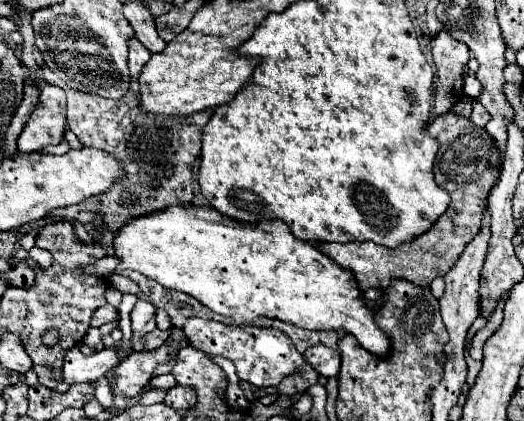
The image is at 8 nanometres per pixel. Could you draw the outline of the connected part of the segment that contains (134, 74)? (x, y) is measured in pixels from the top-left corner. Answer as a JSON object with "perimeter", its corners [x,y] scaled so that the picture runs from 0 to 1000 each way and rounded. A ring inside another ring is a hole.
{"perimeter":[[[254,90],[246,100],[246,166],[250,166],[250,219],[265,223],[265,176],[269,162],[284,147],[288,124],[261,95]]]}

